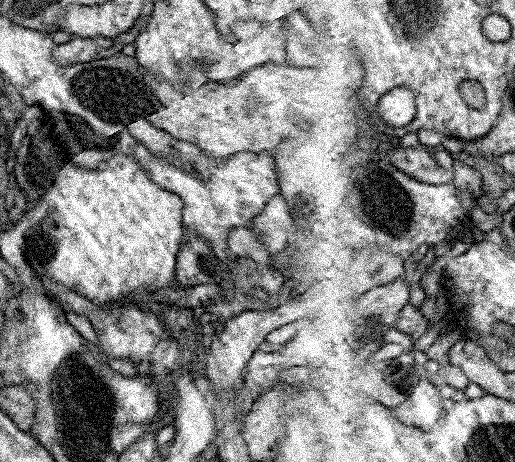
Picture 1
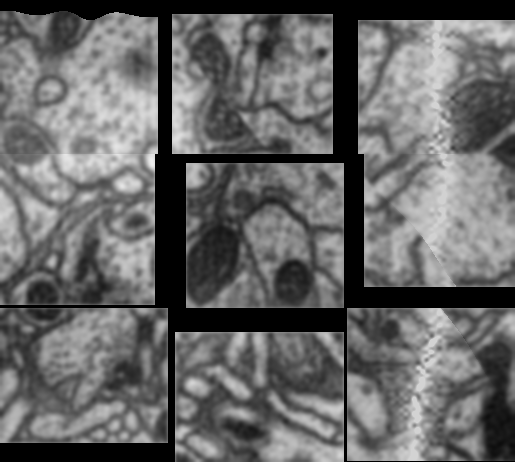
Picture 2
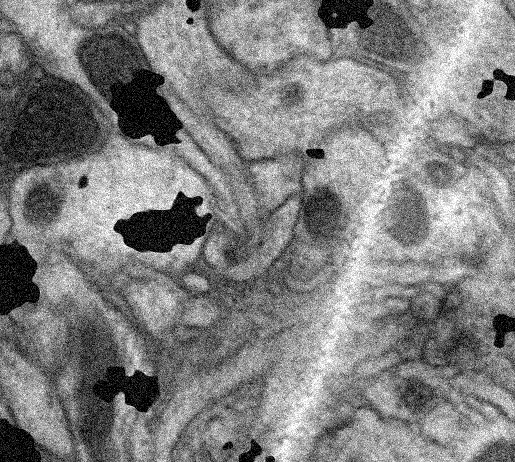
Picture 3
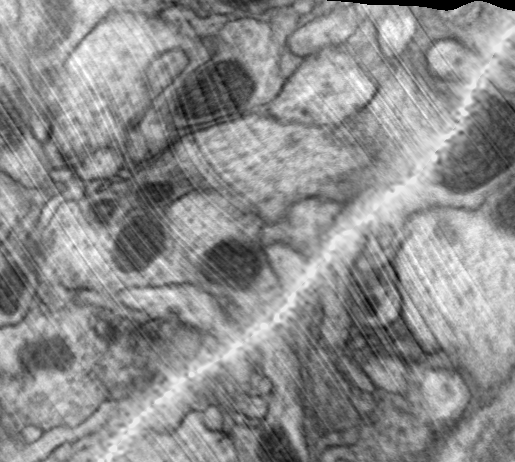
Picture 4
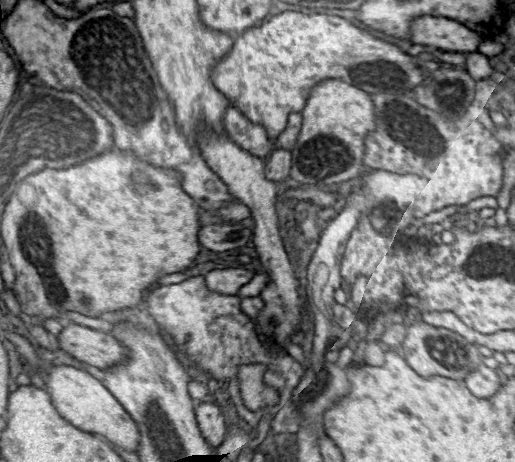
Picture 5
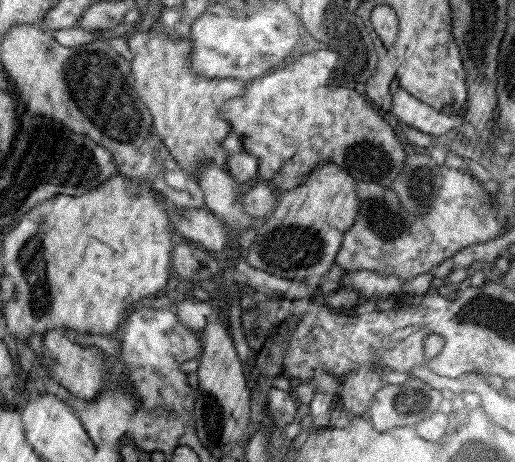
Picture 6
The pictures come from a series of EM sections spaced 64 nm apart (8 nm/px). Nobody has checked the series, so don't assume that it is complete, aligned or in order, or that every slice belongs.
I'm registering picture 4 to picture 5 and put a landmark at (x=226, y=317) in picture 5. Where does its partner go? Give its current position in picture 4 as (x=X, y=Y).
(x=390, y=413)

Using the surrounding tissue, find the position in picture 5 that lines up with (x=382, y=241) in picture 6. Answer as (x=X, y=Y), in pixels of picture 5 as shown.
(x=417, y=153)

